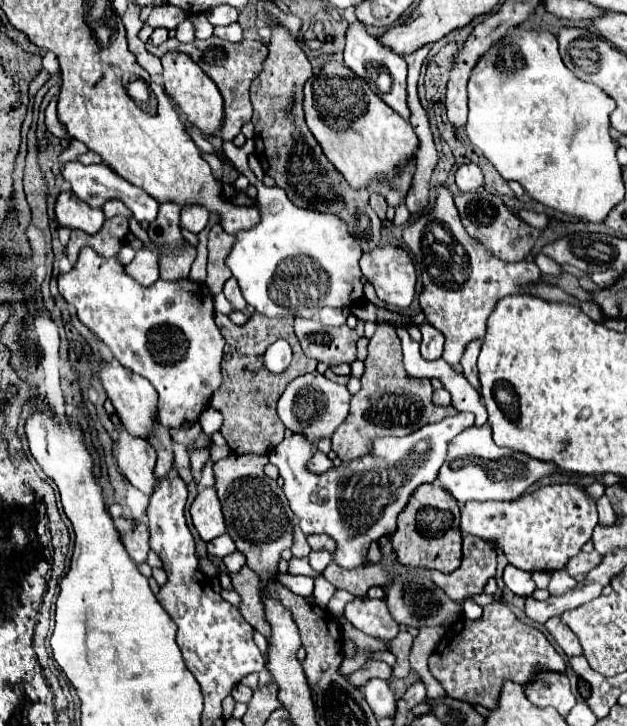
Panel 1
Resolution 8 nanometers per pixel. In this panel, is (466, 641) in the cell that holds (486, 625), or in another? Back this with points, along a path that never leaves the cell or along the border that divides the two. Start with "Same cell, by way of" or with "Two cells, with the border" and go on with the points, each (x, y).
Same cell, by way of (466, 635)

